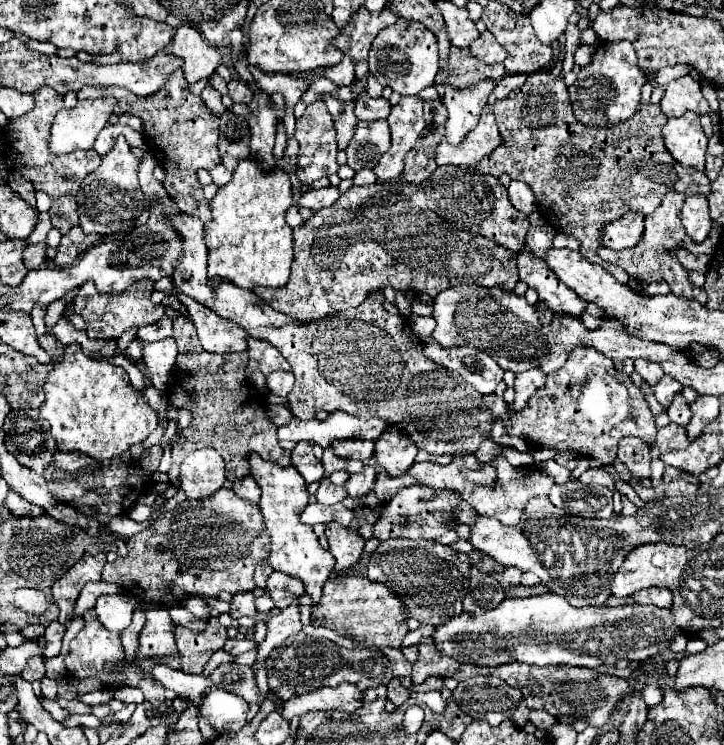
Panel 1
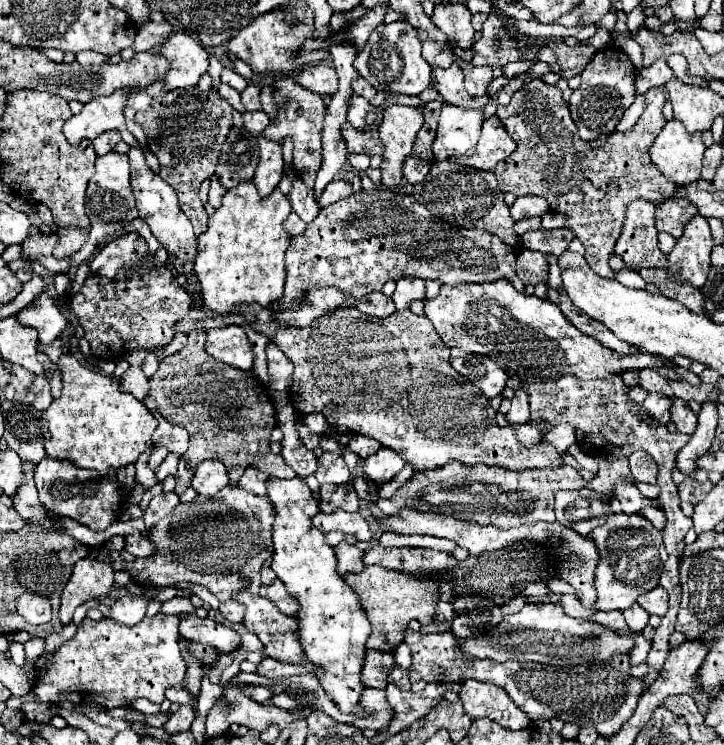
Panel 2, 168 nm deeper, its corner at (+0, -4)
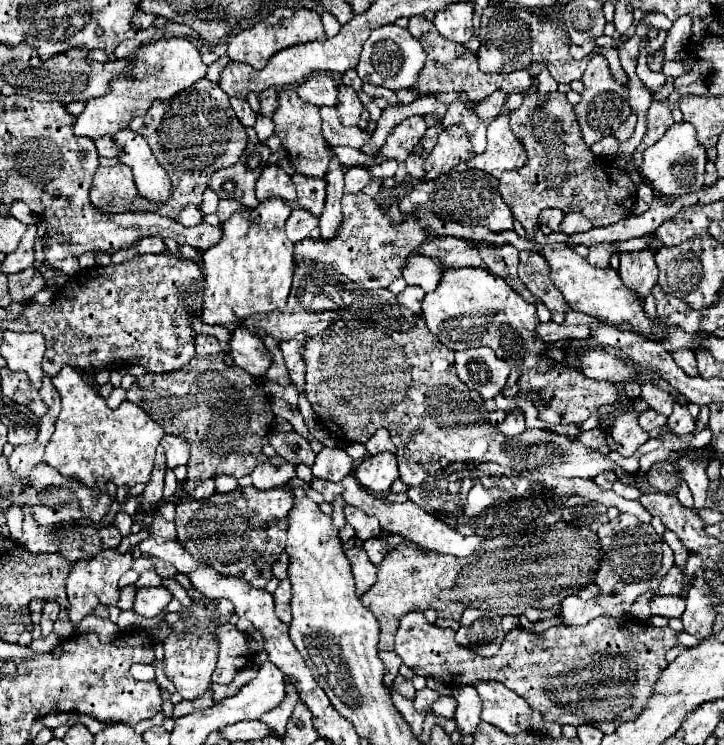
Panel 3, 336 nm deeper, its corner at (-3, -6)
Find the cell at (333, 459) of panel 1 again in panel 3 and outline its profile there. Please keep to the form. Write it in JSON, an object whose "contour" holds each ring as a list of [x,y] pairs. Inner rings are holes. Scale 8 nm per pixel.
{"contour":[[[323,448],[313,464],[313,476],[329,482],[339,482],[353,470],[351,456],[341,448]]]}

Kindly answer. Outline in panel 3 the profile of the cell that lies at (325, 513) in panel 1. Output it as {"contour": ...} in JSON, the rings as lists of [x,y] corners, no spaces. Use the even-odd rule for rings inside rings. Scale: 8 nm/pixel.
{"contour":[[[345,506],[343,512],[345,512],[347,524],[351,524],[355,528],[355,536],[361,538],[363,542],[369,538],[381,536],[381,526],[375,518],[369,518],[365,512],[361,512],[359,508],[353,508],[353,506]]]}

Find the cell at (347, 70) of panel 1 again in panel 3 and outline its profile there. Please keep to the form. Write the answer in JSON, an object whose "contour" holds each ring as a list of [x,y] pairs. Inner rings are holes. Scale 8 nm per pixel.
{"contour":[[[315,72],[305,78],[295,92],[309,104],[315,106],[335,106],[337,102],[337,82],[325,72]]]}

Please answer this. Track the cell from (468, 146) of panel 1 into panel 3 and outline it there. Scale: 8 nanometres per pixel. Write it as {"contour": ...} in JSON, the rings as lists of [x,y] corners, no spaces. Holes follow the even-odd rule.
{"contour":[[[499,114],[487,128],[487,148],[483,154],[477,154],[473,156],[467,166],[469,168],[477,168],[477,170],[483,170],[495,178],[499,178],[505,170],[513,170],[513,168],[521,168],[525,164],[525,148],[523,144],[517,140],[517,136],[511,132],[509,128],[509,118],[507,114]]]}

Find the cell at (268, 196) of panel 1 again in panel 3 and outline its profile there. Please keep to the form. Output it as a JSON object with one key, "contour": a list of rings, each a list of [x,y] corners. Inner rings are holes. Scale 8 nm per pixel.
{"contour":[[[269,198],[247,212],[251,220],[245,220],[241,212],[235,212],[229,220],[225,220],[221,240],[203,252],[201,270],[205,276],[205,324],[221,324],[235,330],[237,322],[251,314],[285,310],[295,272],[293,242],[283,230],[291,208],[281,198]]]}

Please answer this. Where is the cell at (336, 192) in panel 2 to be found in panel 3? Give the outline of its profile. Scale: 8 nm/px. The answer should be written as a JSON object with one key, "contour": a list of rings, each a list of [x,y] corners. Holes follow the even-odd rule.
{"contour":[[[355,166],[355,168],[349,168],[345,172],[345,188],[343,192],[345,194],[355,194],[355,192],[361,192],[361,188],[371,180],[367,168],[361,168],[361,166]]]}

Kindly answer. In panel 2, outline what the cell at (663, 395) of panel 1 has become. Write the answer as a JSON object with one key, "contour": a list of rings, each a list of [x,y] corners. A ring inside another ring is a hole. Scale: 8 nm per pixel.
{"contour":[[[648,394],[646,396],[646,400],[642,402],[642,408],[644,408],[644,412],[654,420],[656,418],[656,422],[660,422],[660,424],[668,424],[670,422],[670,414],[668,414],[668,406],[670,404],[670,400],[668,398],[662,398],[660,394]]]}

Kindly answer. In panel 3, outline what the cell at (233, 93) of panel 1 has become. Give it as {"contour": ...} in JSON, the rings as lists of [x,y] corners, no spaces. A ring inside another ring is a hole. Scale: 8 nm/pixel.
{"contour":[[[267,88],[265,92],[261,92],[261,94],[259,94],[259,104],[261,104],[259,114],[261,114],[261,116],[267,116],[267,118],[271,118],[271,116],[273,116],[273,112],[277,110],[277,90]]]}

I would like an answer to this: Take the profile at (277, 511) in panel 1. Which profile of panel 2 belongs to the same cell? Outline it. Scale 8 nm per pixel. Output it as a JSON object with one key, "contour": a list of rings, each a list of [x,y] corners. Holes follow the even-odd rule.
{"contour":[[[270,478],[268,498],[276,508],[274,520],[274,562],[272,570],[284,582],[288,594],[298,600],[298,634],[302,650],[310,664],[316,668],[316,678],[328,694],[328,698],[346,714],[360,718],[368,716],[368,710],[358,706],[360,694],[366,688],[362,682],[362,666],[366,658],[366,640],[370,636],[370,622],[356,592],[336,572],[338,560],[332,546],[326,544],[326,534],[312,524],[312,516],[320,512],[310,488],[302,478],[280,480]]]}

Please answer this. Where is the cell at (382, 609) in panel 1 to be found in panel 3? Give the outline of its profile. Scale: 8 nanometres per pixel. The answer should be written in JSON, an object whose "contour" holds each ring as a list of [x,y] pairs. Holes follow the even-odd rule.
{"contour":[[[563,520],[551,526],[487,538],[467,558],[423,554],[413,542],[405,542],[385,554],[377,566],[377,582],[361,596],[361,602],[381,624],[379,650],[393,650],[399,620],[409,612],[431,608],[437,612],[437,618],[461,620],[461,612],[469,606],[499,616],[521,616],[527,608],[547,610],[593,582],[599,560],[597,534]]]}

